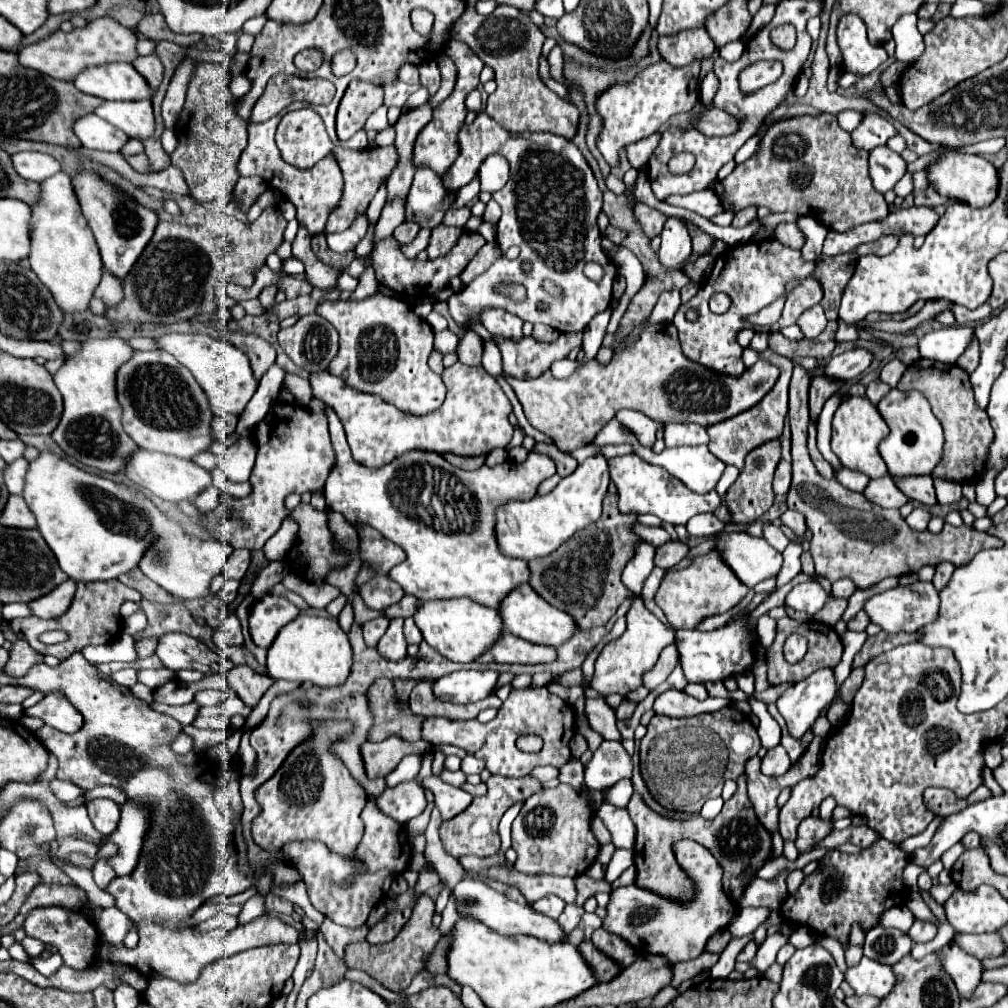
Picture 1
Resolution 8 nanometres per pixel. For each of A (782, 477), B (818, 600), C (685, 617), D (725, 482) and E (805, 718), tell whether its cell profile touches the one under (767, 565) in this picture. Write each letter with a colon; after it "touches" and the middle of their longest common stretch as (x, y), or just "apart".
A: apart
B: apart
C: touches (731, 568)
D: apart
E: apart

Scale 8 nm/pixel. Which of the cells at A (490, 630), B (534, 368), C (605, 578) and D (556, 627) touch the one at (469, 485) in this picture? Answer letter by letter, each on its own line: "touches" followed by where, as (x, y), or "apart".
A: touches (465, 597)
B: apart
C: touches (529, 572)
D: touches (509, 592)

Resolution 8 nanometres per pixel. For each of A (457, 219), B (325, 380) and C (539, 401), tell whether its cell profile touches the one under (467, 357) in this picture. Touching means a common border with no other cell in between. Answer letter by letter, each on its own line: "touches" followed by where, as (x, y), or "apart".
A: apart
B: touches (468, 364)
C: apart

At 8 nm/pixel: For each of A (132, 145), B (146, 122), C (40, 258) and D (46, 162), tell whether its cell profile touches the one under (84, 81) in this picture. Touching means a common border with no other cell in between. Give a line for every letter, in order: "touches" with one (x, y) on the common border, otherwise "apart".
A: apart
B: touches (127, 100)
C: apart
D: apart

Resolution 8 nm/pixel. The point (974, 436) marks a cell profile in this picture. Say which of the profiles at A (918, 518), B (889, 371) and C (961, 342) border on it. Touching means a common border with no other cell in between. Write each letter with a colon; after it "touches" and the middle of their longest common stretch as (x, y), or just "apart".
A: apart
B: touches (900, 377)
C: touches (937, 360)

